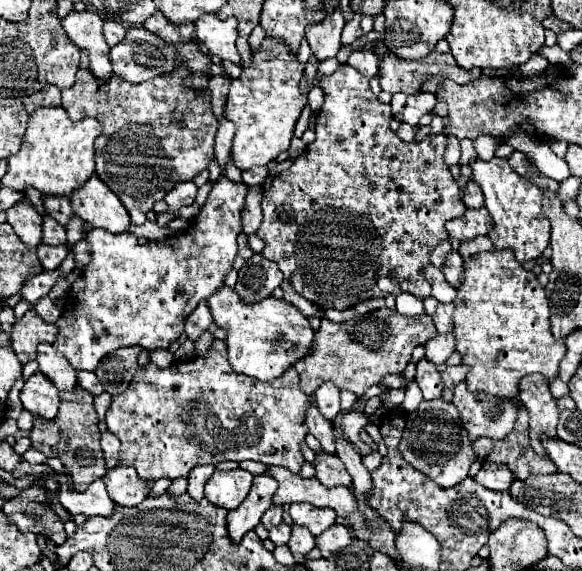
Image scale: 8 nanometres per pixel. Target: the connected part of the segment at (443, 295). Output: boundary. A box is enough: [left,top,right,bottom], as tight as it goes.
[425,264,457,302]

